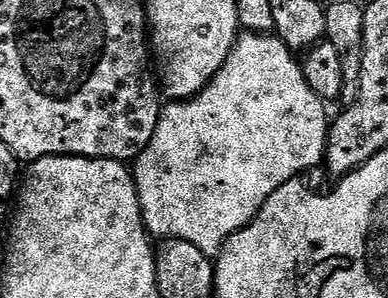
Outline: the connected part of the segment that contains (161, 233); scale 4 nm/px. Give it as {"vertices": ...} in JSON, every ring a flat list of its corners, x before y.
{"vertices":[[242,33,238,37,236,45,233,46,228,61,213,78,209,87,203,92,199,92,194,98,170,101,162,109,161,119,155,130,155,136,151,138,151,144,147,144,147,148,131,166,133,182,137,185,137,195,141,205,141,219,145,222,146,231,154,239,178,238,179,240,187,240,191,244,195,244,195,248,199,248,204,254,220,255,225,246,225,241,235,232,242,230,246,224,252,222,263,208,265,201,276,190,283,188,283,184,287,184,287,180,309,172,312,166,320,167,322,165,326,147,329,145,331,118,330,115,325,115,327,106,323,99,315,92,311,92,311,88,305,79,302,63,298,59,296,62,293,58,296,58,294,51,285,46,281,38,274,36,272,33]]}

